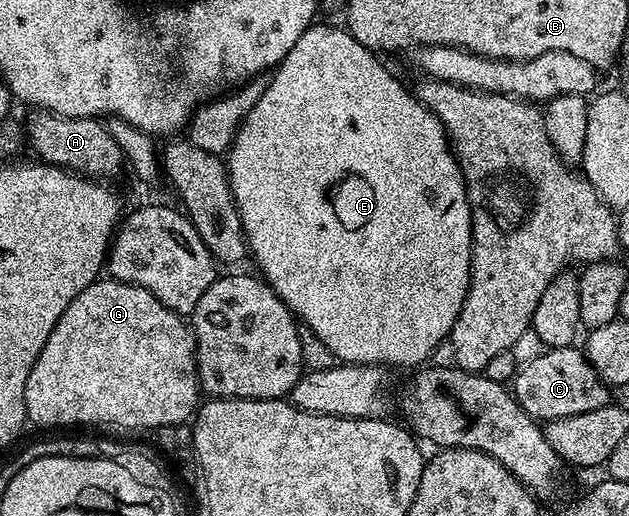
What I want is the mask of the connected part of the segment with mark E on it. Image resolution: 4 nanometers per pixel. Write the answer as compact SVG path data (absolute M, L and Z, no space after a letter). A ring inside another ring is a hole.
M313 23L293 43L293 51L285 55L285 59L270 74L271 82L268 80L263 86L261 99L248 112L243 122L239 124L239 130L235 133L235 142L225 154L225 164L227 167L227 179L231 184L231 195L235 200L235 206L239 212L239 218L243 224L243 234L247 237L247 247L250 256L255 257L259 264L258 272L262 280L270 285L271 290L278 295L283 302L291 308L291 312L304 326L312 329L313 334L321 339L332 355L335 356L336 362L345 365L378 365L380 367L392 367L391 365L415 365L419 367L430 358L431 352L439 345L444 344L450 338L453 323L457 323L457 315L465 303L465 295L469 291L471 282L471 204L467 198L467 185L463 182L463 173L459 170L459 161L455 158L455 150L451 148L451 142L447 139L447 132L443 129L443 124L437 119L437 115L431 109L426 109L419 102L418 97L410 88L406 89L381 62L378 61L376 54L372 50L365 48L346 28L338 29L335 25L319 25Z

